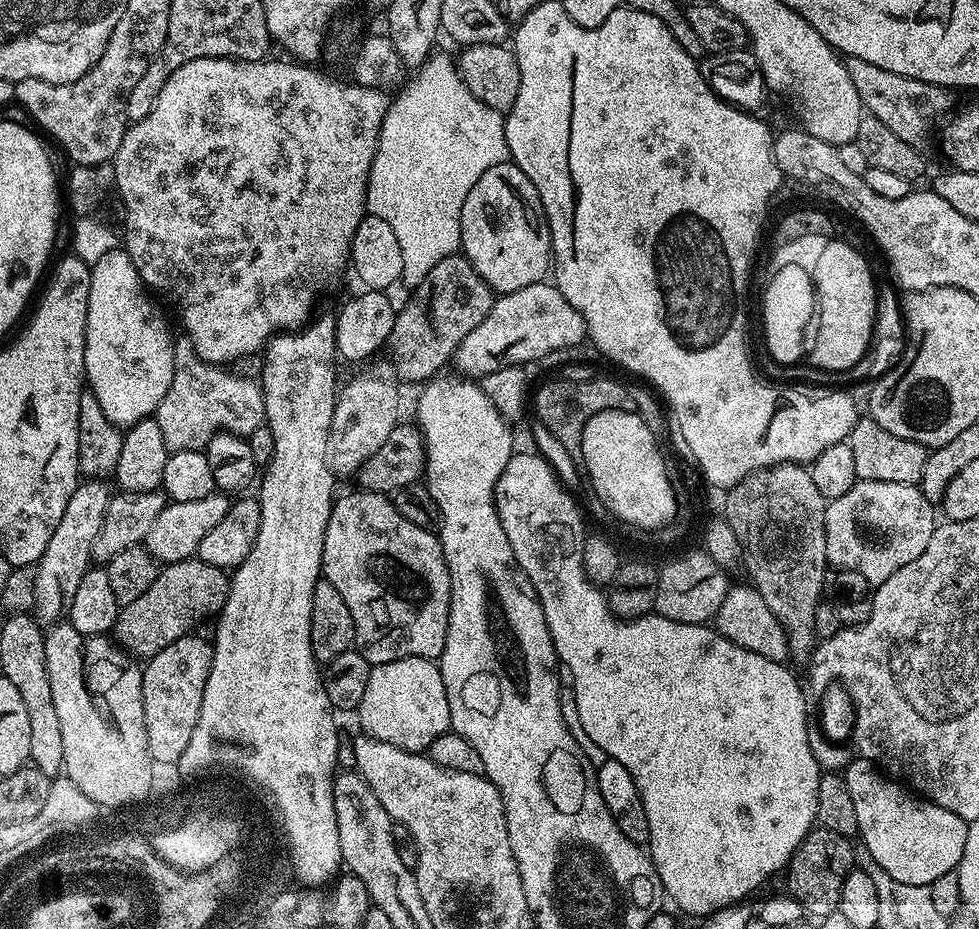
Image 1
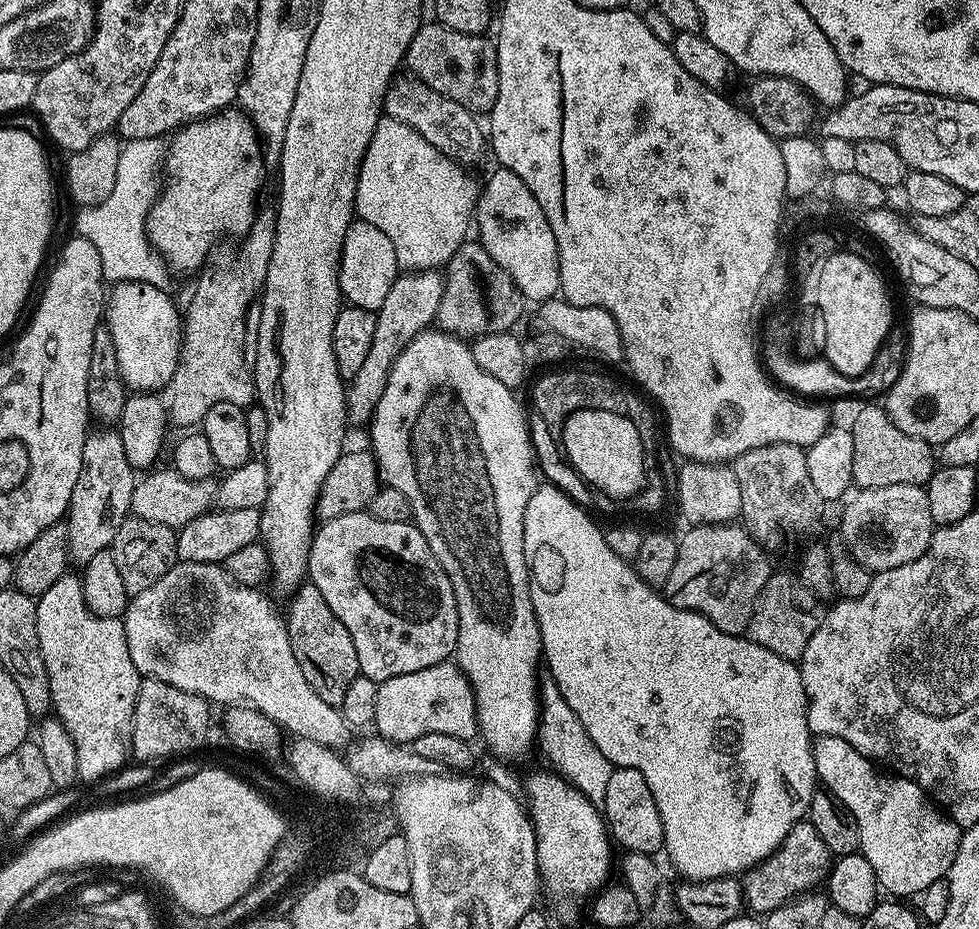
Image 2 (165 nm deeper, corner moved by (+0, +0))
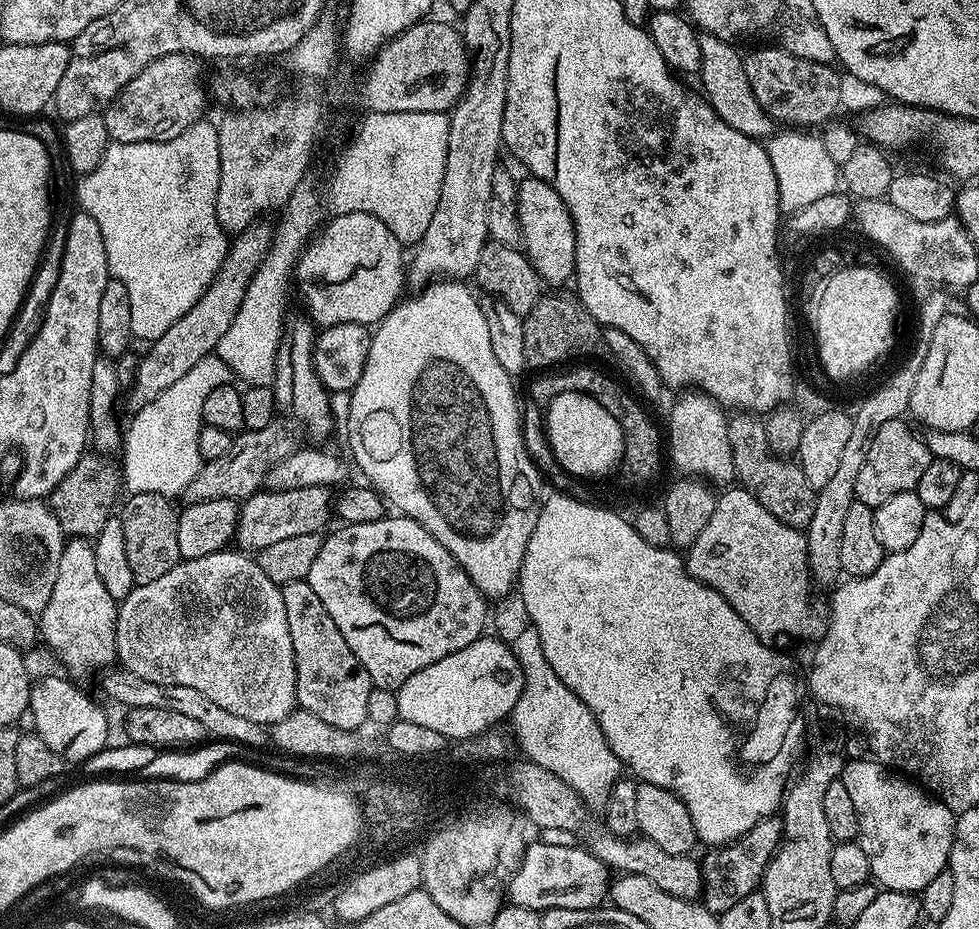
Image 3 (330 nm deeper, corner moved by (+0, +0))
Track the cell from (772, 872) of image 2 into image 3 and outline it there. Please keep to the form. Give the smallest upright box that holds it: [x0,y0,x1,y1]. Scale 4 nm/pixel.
[700,815,784,913]

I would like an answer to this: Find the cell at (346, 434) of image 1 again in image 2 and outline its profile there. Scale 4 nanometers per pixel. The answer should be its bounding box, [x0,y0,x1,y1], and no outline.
[346,270,444,425]

